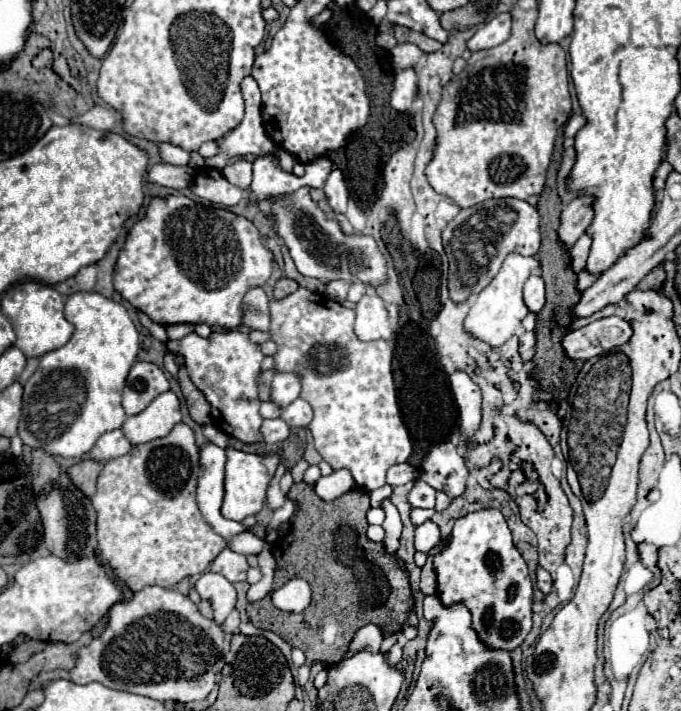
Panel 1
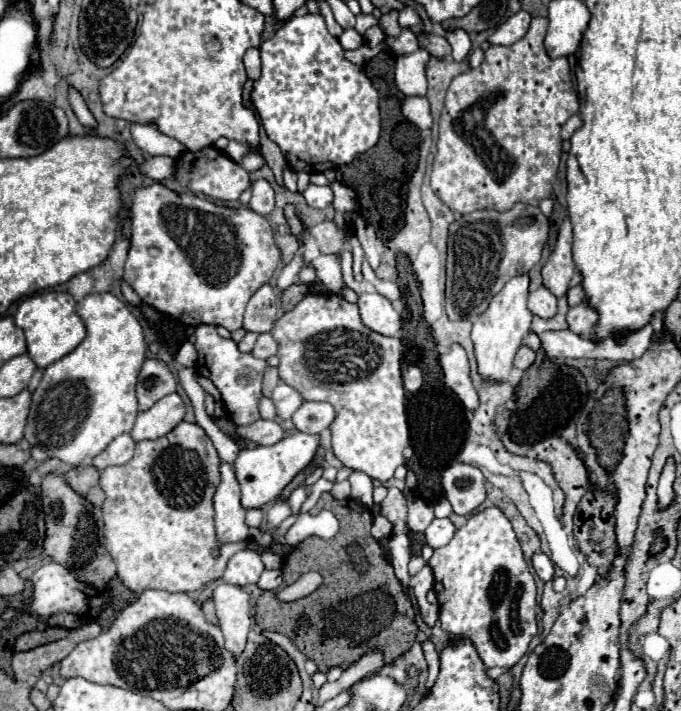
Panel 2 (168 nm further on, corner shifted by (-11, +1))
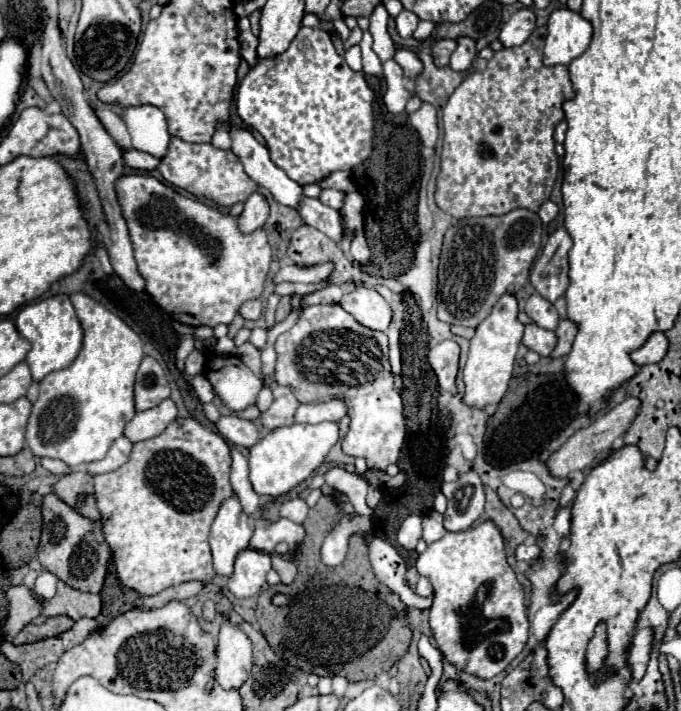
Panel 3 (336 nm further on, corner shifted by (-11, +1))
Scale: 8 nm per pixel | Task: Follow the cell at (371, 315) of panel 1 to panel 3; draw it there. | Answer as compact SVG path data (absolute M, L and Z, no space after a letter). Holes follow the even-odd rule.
M354 288L352 292L344 294L340 300L340 306L350 312L356 322L364 324L366 328L386 332L392 312L386 304L386 300L374 290L374 288Z

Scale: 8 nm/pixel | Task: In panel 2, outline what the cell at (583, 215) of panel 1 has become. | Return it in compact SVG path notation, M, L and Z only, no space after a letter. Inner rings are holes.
M564 220L558 232L556 248L542 270L544 286L548 286L554 292L554 296L560 298L562 294L566 294L568 282L574 272L576 272L576 266L572 260L572 222Z

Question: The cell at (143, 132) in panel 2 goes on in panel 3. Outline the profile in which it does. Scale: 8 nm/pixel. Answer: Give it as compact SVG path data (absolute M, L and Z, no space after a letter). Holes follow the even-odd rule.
M152 104L124 108L120 118L128 128L134 150L146 152L156 158L162 158L166 154L170 134L166 128L164 112L160 112L160 108Z

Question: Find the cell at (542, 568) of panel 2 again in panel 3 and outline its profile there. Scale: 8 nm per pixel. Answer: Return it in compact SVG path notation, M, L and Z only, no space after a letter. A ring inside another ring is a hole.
M530 542L530 544L520 544L520 546L516 548L516 560L524 560L524 562L528 562L528 564L536 562L536 560L538 560L538 554L540 554L540 548L538 548L534 542Z

